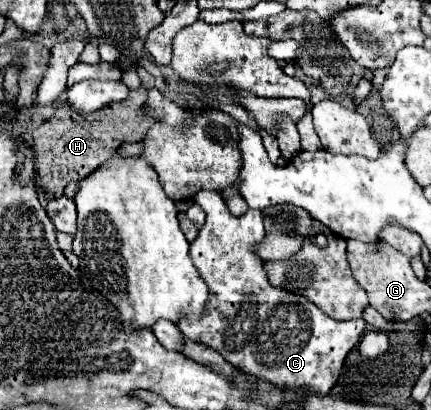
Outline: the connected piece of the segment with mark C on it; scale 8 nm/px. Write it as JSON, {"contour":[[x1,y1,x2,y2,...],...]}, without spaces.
{"contour":[[201,190,193,200,207,214,203,228,191,242,191,258,209,288,209,300,205,304,207,308,203,308,201,318,193,322,185,322,181,318,177,322,177,328,183,332,183,336,217,350,229,364,235,364,235,368,247,374,263,376,265,380,271,380,281,388,309,388,321,394,329,392,341,374,345,356,359,342,361,334,364,334,365,322,361,318,349,321,333,320,303,296,273,288,267,282,263,262,253,254,253,246,263,240,265,232,261,210,247,210,247,214,239,218,231,216,227,206,223,204,221,194,211,190]]}

